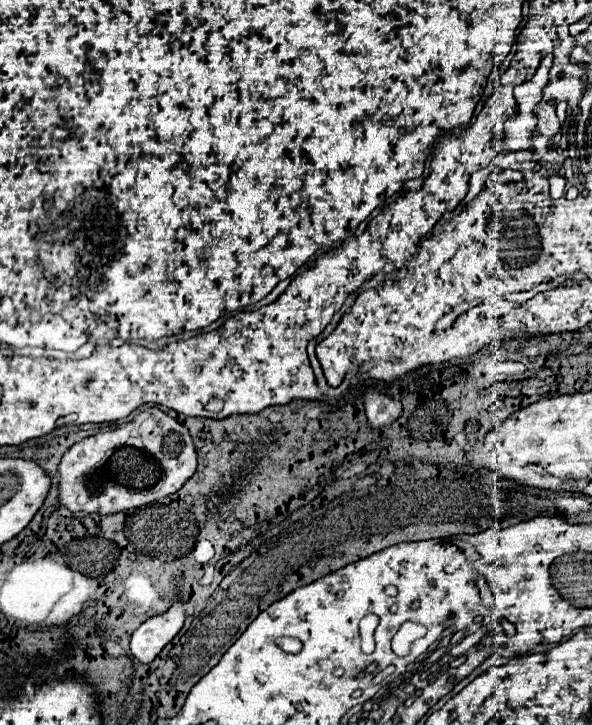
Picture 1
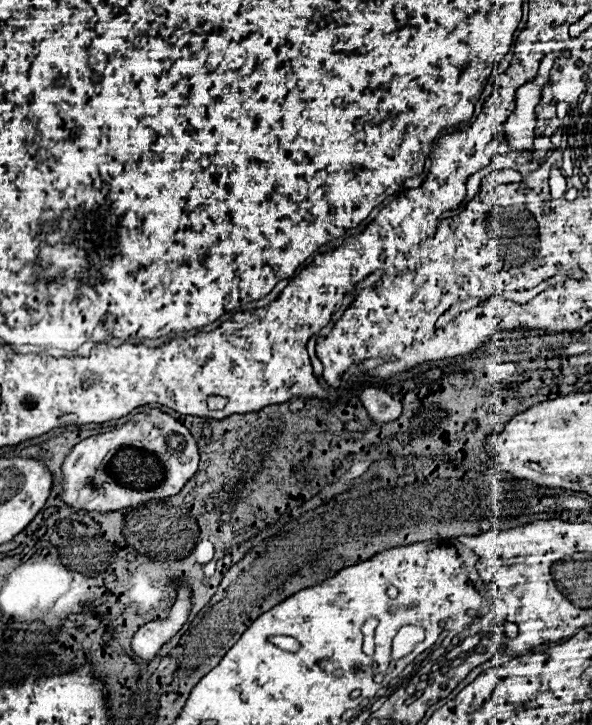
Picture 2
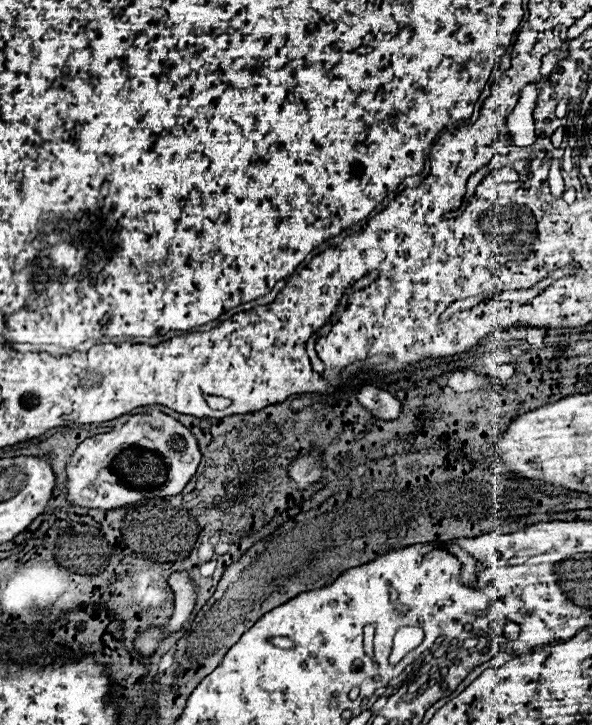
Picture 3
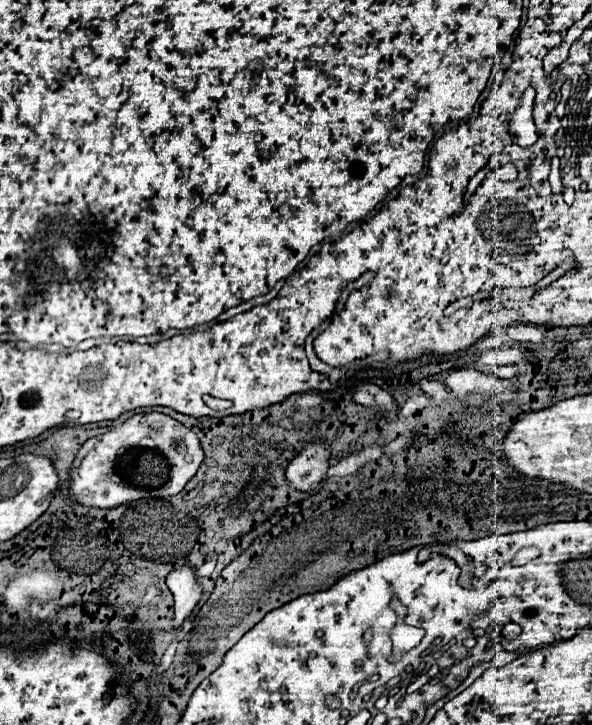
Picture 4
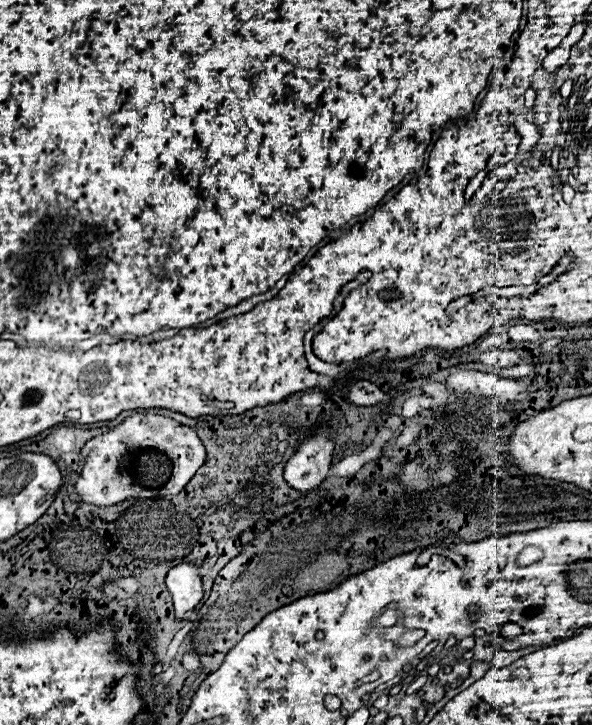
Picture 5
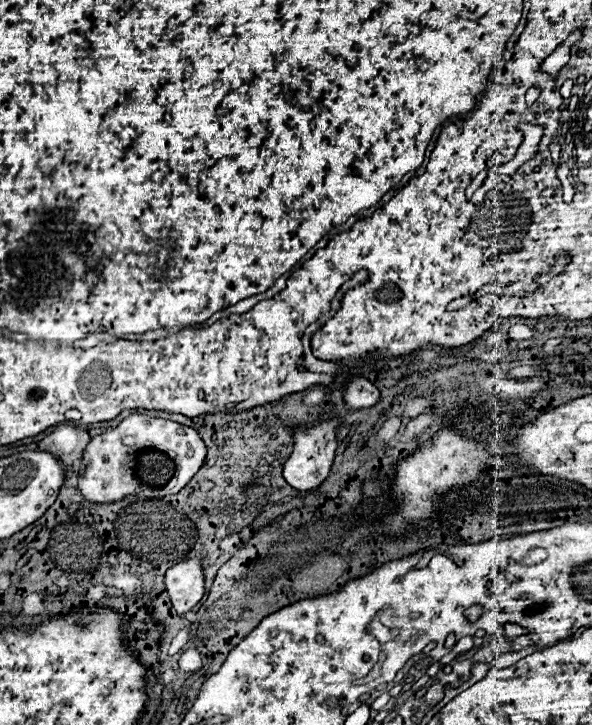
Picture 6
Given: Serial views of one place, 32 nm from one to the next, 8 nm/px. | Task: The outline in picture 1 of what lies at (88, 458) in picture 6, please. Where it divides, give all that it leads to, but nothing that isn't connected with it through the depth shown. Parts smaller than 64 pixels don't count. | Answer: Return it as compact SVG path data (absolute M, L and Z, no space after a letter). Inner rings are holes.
M152 408L148 412L138 414L132 422L124 424L118 430L84 438L68 448L58 464L58 502L66 506L70 512L86 512L100 516L118 514L130 508L146 506L154 500L178 492L194 472L196 472L196 450L188 430L174 418Z

